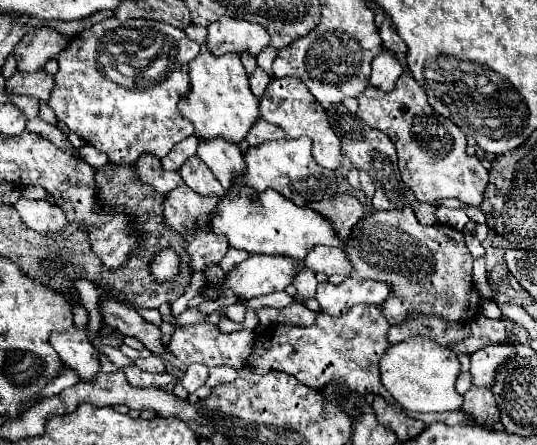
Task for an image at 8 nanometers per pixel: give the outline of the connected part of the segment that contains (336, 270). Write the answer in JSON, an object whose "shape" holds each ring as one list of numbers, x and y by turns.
{"shape":[[315,246,307,254,305,264,313,272,325,272,327,276,329,274,349,276,353,272,353,266,351,266,347,254,341,248,331,248,331,246]]}

